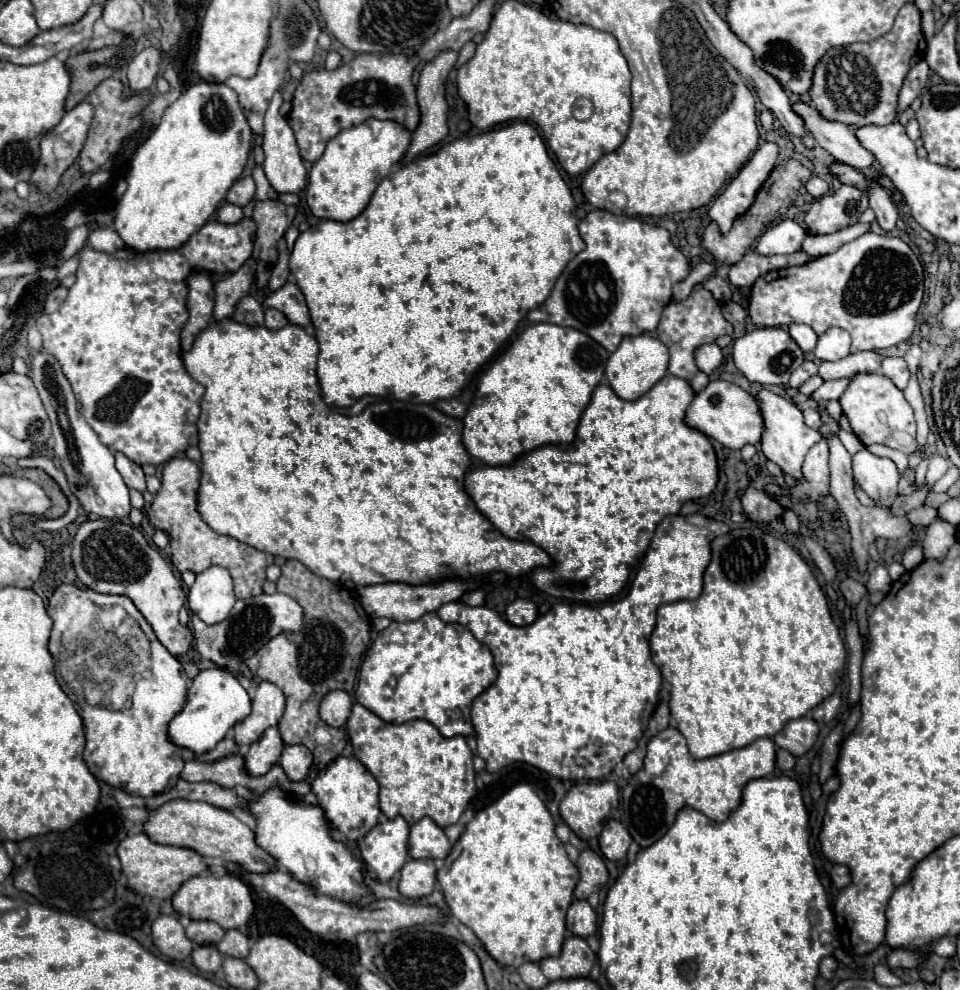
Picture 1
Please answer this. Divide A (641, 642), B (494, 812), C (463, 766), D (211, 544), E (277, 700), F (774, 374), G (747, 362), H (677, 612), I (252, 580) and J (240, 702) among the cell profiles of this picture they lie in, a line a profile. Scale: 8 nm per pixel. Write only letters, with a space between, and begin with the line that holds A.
A
B
C
D I
E
F G
H
J

